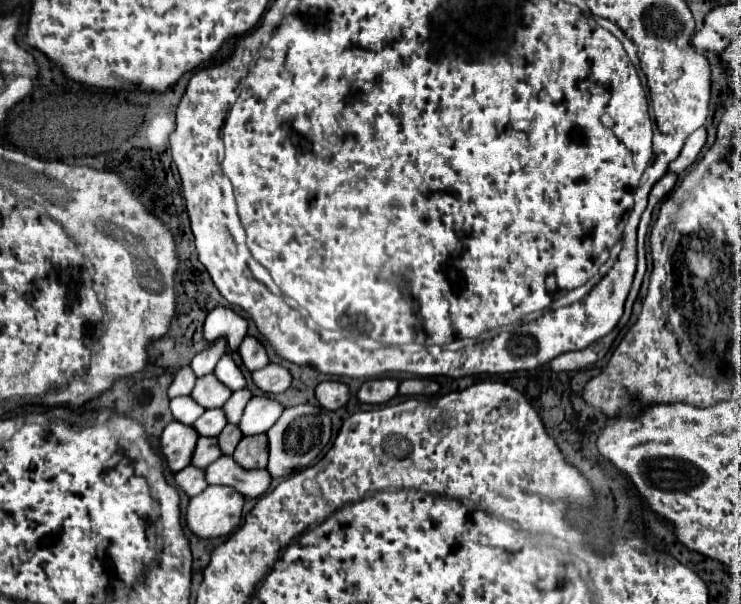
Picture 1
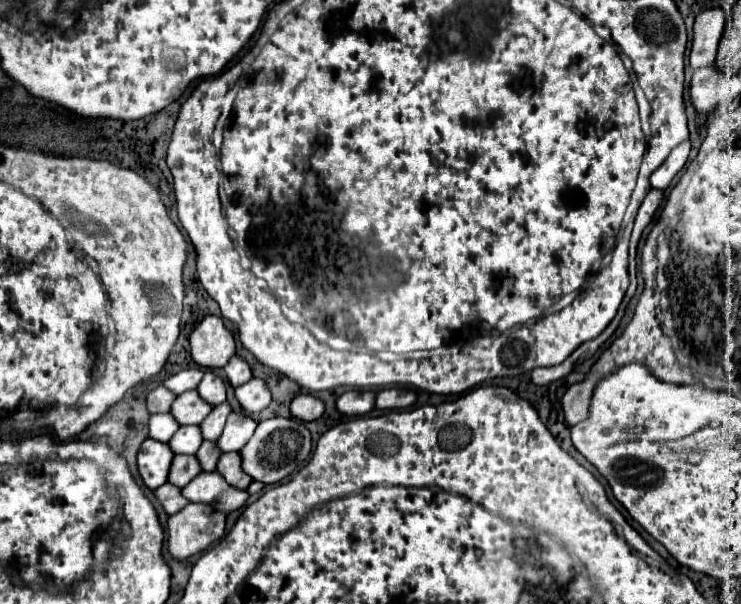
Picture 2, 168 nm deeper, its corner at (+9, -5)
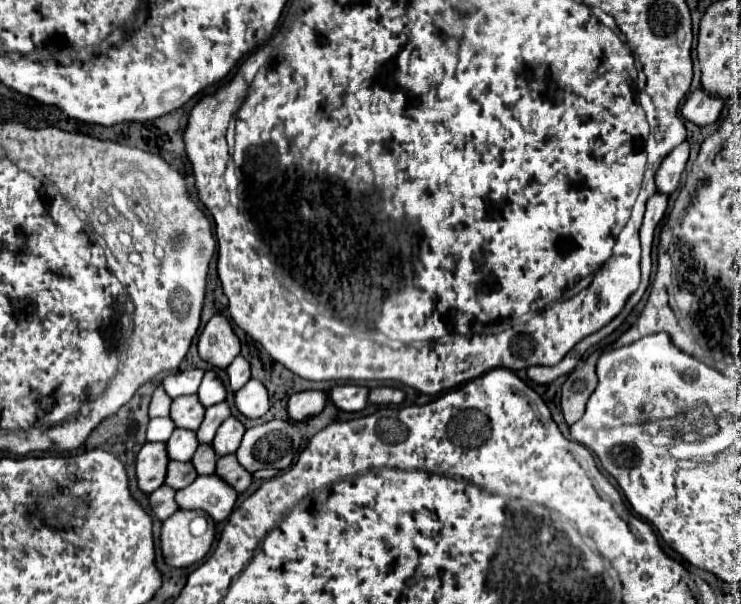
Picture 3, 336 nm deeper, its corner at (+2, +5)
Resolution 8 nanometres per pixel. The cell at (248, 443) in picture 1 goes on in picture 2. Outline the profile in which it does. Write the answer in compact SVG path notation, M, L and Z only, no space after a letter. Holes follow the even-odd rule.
M223 453L217 463L217 471L223 475L223 479L235 487L235 489L247 489L253 481L243 469L241 469L241 457L239 453Z

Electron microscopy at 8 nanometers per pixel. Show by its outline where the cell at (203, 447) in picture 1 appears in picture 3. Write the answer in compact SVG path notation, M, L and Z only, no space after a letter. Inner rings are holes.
M170 461L168 463L168 475L166 475L166 485L174 489L182 489L190 485L196 479L196 469L190 461Z

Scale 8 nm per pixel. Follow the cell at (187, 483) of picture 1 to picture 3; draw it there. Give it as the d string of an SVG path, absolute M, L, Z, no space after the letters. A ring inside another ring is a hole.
M162 485L158 487L152 495L150 495L150 503L152 503L152 509L154 513L164 521L168 519L172 513L178 511L178 503L176 503L176 489L168 487L168 485Z

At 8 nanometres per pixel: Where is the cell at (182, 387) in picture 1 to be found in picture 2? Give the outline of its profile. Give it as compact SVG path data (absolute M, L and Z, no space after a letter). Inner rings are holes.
M159 385L147 395L147 411L151 415L155 415L155 413L169 413L173 399L175 399L175 395L169 389L165 389L163 385Z

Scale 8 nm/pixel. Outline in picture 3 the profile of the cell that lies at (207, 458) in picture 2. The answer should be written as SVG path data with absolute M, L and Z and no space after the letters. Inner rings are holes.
M200 445L192 457L198 475L210 475L216 469L216 451L212 445Z

